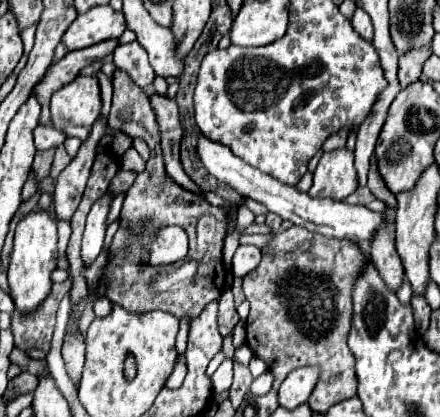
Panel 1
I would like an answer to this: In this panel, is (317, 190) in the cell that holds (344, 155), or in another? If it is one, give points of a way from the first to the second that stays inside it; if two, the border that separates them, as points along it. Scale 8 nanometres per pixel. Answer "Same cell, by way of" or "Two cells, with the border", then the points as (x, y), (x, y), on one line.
Same cell, by way of (327, 182)

